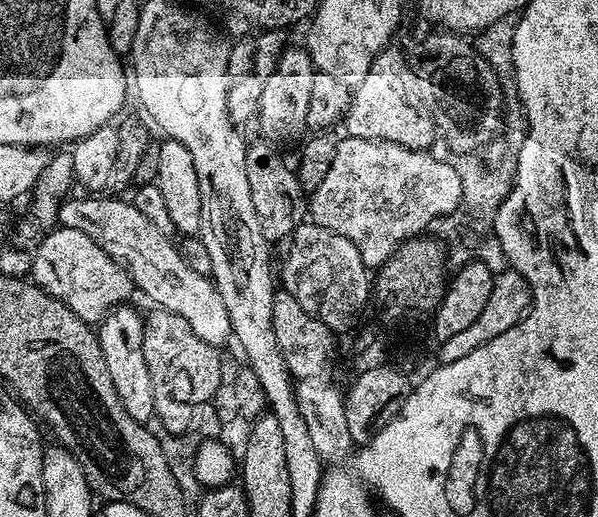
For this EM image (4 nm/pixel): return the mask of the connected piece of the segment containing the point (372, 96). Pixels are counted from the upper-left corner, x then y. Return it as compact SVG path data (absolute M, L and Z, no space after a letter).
M388 47L382 49L373 59L373 63L369 67L369 71L365 75L365 79L357 82L351 89L351 102L347 108L347 113L343 116L341 122L342 128L345 130L346 136L356 137L357 139L369 139L370 141L392 141L401 147L409 147L410 149L421 149L424 151L432 148L431 144L437 141L435 125L431 121L430 115L425 112L410 96L402 97L399 94L399 72L408 68L409 62L402 48Z

